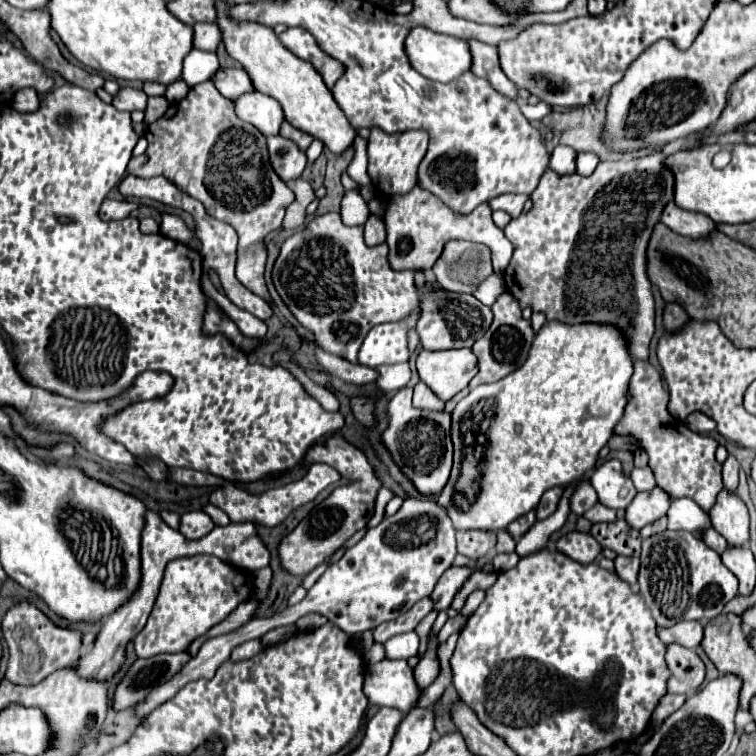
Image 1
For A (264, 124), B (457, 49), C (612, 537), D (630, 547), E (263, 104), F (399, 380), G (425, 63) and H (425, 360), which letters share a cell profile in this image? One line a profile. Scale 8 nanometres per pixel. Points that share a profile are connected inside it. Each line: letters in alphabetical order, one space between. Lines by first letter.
A E
B G
C D
F
H

